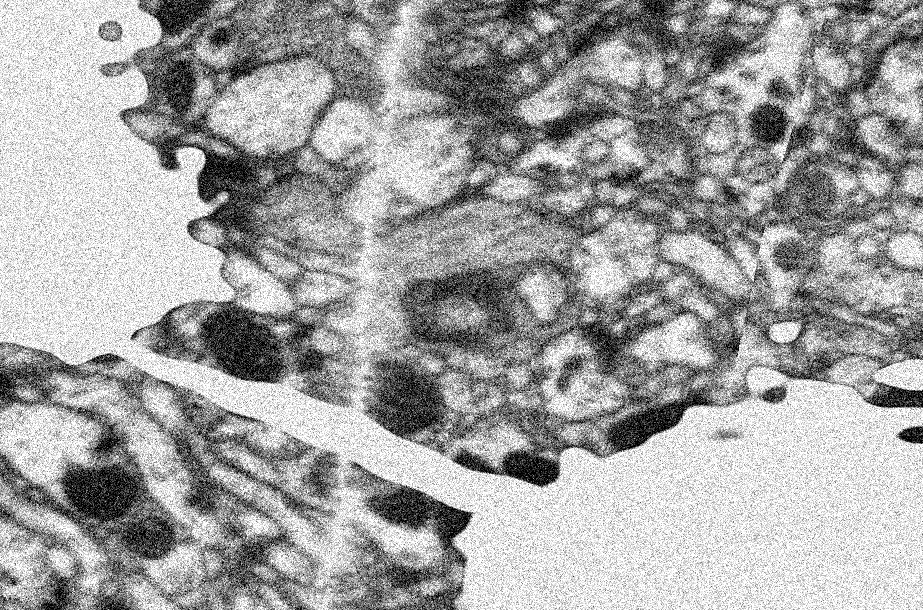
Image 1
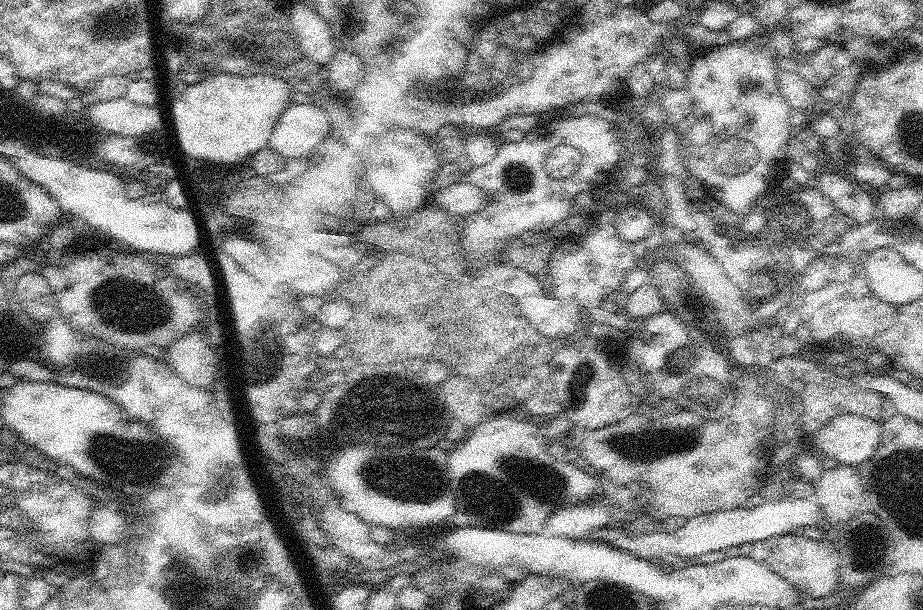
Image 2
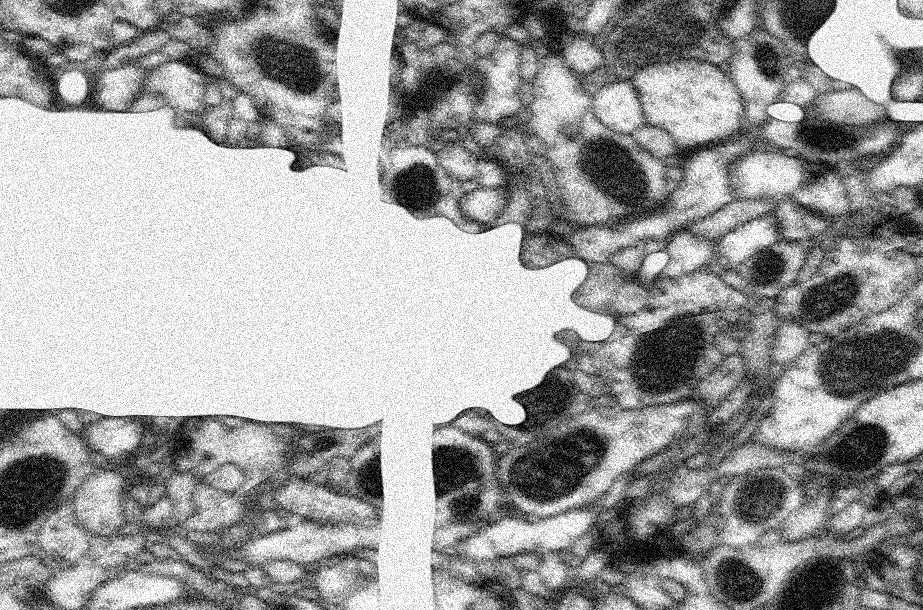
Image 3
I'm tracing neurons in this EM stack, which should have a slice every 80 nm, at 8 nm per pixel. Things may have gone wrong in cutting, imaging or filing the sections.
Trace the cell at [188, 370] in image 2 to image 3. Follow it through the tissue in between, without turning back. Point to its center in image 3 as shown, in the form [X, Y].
[790, 338]

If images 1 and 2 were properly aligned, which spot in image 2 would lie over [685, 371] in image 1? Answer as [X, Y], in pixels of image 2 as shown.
[696, 388]

